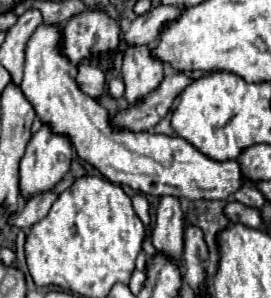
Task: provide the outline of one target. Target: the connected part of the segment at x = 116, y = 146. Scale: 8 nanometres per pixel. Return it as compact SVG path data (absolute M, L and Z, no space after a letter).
M40 25L34 35L28 41L26 47L26 67L24 67L24 79L22 79L22 93L28 97L28 101L32 103L36 117L48 125L52 129L52 133L56 135L64 135L70 139L72 147L76 149L78 157L90 165L94 165L108 181L118 183L118 185L128 185L134 191L142 191L146 195L156 195L156 197L164 197L164 195L172 195L172 197L180 197L180 199L222 199L228 201L234 197L234 193L248 183L250 179L244 177L238 161L214 161L208 159L206 155L202 155L198 149L194 149L188 141L180 139L180 137L168 137L168 135L158 135L158 133L116 133L116 129L112 129L112 121L108 121L108 117L112 117L94 97L88 97L86 93L80 91L80 87L76 85L76 65L72 65L64 55L60 55L60 29L56 25L46 27Z

